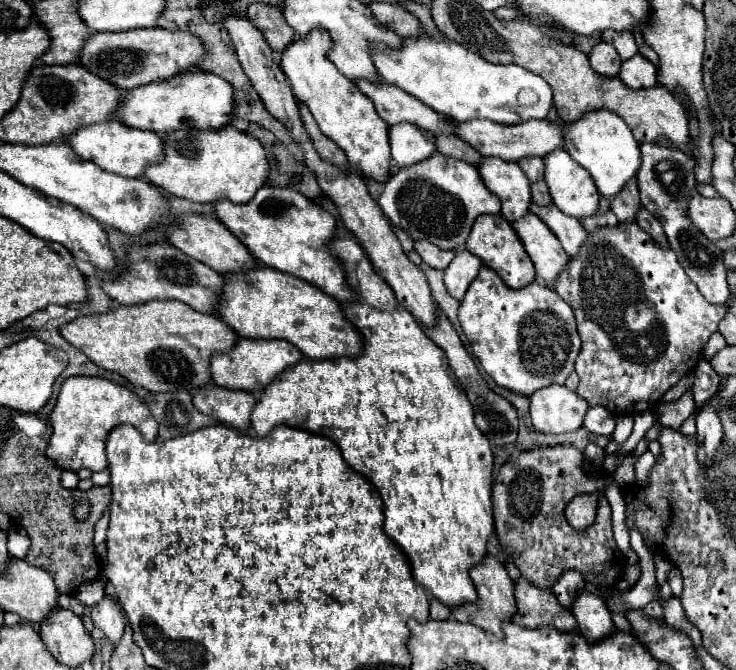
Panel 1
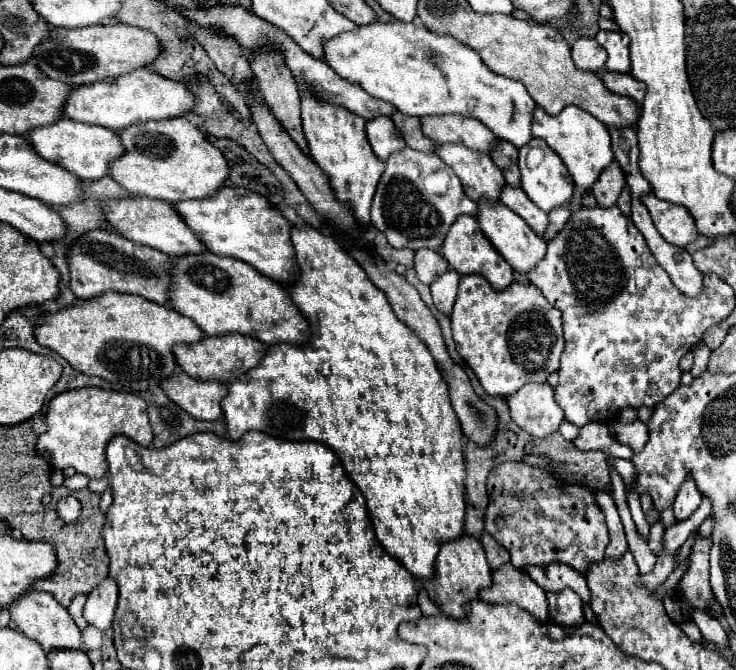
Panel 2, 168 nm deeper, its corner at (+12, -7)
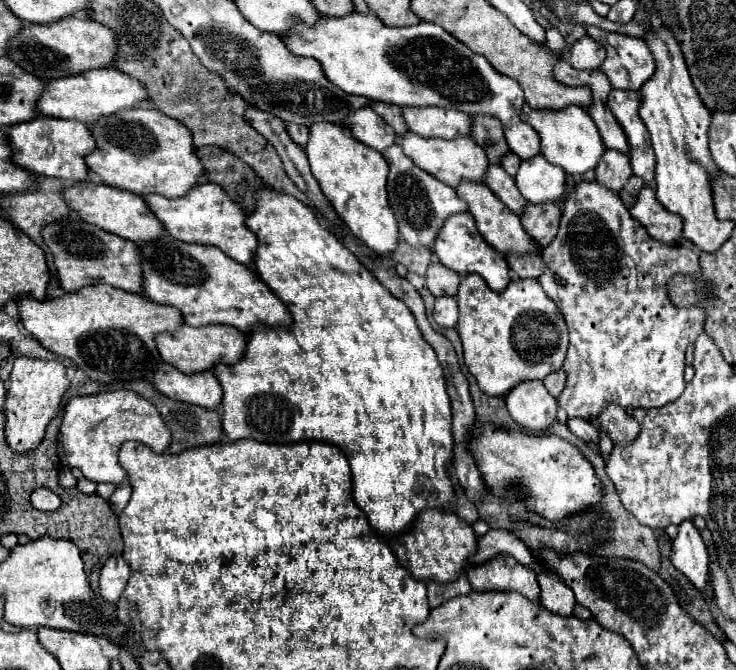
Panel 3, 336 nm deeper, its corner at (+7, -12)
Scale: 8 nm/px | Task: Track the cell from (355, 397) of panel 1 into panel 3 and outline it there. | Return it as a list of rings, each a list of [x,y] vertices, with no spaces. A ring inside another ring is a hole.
[[[263,188],[259,192],[257,198],[257,208],[251,212],[251,216],[247,216],[247,226],[257,234],[259,238],[259,248],[257,248],[257,256],[255,256],[255,272],[261,276],[261,280],[281,298],[281,302],[289,308],[291,316],[293,316],[293,326],[291,328],[255,328],[247,340],[247,352],[245,358],[241,358],[239,364],[235,366],[225,366],[219,364],[215,368],[217,380],[223,386],[223,430],[229,436],[231,442],[241,440],[241,438],[253,438],[259,442],[273,442],[273,444],[293,444],[293,442],[305,442],[305,440],[319,440],[319,442],[327,442],[333,444],[337,448],[341,448],[349,460],[351,466],[351,474],[353,474],[353,498],[355,504],[365,512],[369,526],[373,528],[373,532],[379,538],[385,538],[387,542],[391,542],[393,538],[397,538],[401,532],[411,530],[413,524],[417,522],[417,516],[430,508],[443,506],[443,510],[455,508],[457,504],[457,492],[451,484],[449,478],[449,464],[453,460],[453,416],[451,416],[451,400],[447,396],[447,384],[445,384],[445,376],[443,376],[443,368],[441,364],[437,364],[437,356],[433,352],[433,348],[429,348],[429,344],[425,342],[425,338],[419,332],[419,326],[415,322],[415,316],[411,314],[411,310],[399,300],[395,298],[377,278],[375,274],[363,264],[359,262],[359,258],[349,252],[339,238],[329,232],[315,216],[315,212],[305,206],[303,202],[299,202],[293,196],[275,192],[271,188]]]

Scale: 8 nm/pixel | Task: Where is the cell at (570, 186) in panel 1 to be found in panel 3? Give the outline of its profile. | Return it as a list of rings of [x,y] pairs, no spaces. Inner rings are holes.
[[[541,154],[523,160],[517,172],[517,188],[531,204],[559,202],[565,194],[565,172],[561,166],[549,164]]]

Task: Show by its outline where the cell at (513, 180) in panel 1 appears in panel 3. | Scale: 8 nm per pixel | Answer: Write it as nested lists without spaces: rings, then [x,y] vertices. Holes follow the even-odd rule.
[[[407,132],[405,138],[397,136],[397,144],[405,150],[405,154],[409,158],[413,158],[413,162],[417,166],[421,166],[423,170],[427,170],[429,174],[433,174],[435,178],[443,180],[445,184],[449,184],[453,188],[459,188],[459,184],[463,180],[469,180],[469,182],[475,182],[475,184],[485,182],[489,160],[485,156],[485,150],[481,150],[479,144],[473,138],[441,140],[441,138],[421,138],[413,132]]]

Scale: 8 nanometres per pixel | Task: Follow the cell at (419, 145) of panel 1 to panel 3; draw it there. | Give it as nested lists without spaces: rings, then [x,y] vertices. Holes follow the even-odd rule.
[[[373,108],[353,112],[353,116],[343,122],[351,126],[351,132],[359,142],[375,148],[377,152],[385,152],[385,148],[395,144],[393,128],[389,130],[389,124],[385,124],[385,120],[381,120],[381,116],[377,116]]]

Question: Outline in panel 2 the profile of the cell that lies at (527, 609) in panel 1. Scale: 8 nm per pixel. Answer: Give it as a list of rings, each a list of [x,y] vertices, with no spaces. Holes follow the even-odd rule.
[[[510,563],[492,571],[492,587],[486,587],[478,595],[490,605],[518,605],[530,611],[538,621],[548,619],[546,593],[524,573],[516,571]]]

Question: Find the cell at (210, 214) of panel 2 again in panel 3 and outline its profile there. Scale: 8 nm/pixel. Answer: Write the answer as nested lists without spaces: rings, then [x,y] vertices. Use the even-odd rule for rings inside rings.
[[[201,182],[189,194],[169,200],[165,196],[143,196],[155,216],[163,222],[167,232],[183,242],[195,242],[203,246],[215,246],[223,250],[229,258],[249,266],[253,270],[255,264],[255,250],[257,250],[257,236],[247,228],[245,218],[247,214],[221,186],[213,182]]]

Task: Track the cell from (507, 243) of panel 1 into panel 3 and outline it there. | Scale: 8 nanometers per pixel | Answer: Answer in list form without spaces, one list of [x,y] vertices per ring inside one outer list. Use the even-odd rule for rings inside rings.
[[[469,212],[451,216],[447,220],[445,228],[441,228],[441,232],[439,232],[439,236],[433,244],[433,252],[443,266],[455,270],[457,274],[479,274],[479,276],[483,276],[483,280],[495,292],[503,292],[507,288],[507,284],[511,282],[509,264],[507,264],[505,256],[497,254],[497,250],[483,240],[483,236],[479,234],[479,230],[475,226],[475,220]]]

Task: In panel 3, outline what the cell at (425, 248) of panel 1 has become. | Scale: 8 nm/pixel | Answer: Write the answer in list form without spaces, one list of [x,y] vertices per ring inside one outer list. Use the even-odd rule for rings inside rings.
[[[433,260],[425,274],[427,288],[433,296],[455,296],[459,286],[459,274],[441,266],[437,260]]]

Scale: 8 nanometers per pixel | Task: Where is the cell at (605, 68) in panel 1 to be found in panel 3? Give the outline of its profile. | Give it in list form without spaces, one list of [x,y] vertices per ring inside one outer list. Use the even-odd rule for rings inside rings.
[[[585,36],[581,40],[577,40],[571,46],[571,56],[569,62],[573,68],[577,70],[585,70],[585,68],[599,68],[605,60],[607,52],[605,48],[601,48],[601,44],[597,44],[591,36]]]

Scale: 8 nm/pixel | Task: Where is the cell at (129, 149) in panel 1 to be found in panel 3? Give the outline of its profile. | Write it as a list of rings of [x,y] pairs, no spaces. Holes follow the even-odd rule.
[[[37,116],[35,120],[13,126],[7,134],[13,148],[13,160],[23,168],[33,170],[33,174],[53,176],[65,182],[83,182],[91,178],[87,156],[97,148],[97,142],[89,126],[77,124],[73,120],[53,120],[49,116]]]

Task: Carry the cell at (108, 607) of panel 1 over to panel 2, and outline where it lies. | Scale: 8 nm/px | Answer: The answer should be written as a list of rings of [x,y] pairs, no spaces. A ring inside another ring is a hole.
[[[106,577],[100,585],[96,585],[86,599],[84,607],[84,619],[98,627],[100,631],[106,631],[112,627],[112,617],[116,611],[116,595],[118,587],[112,577]]]

